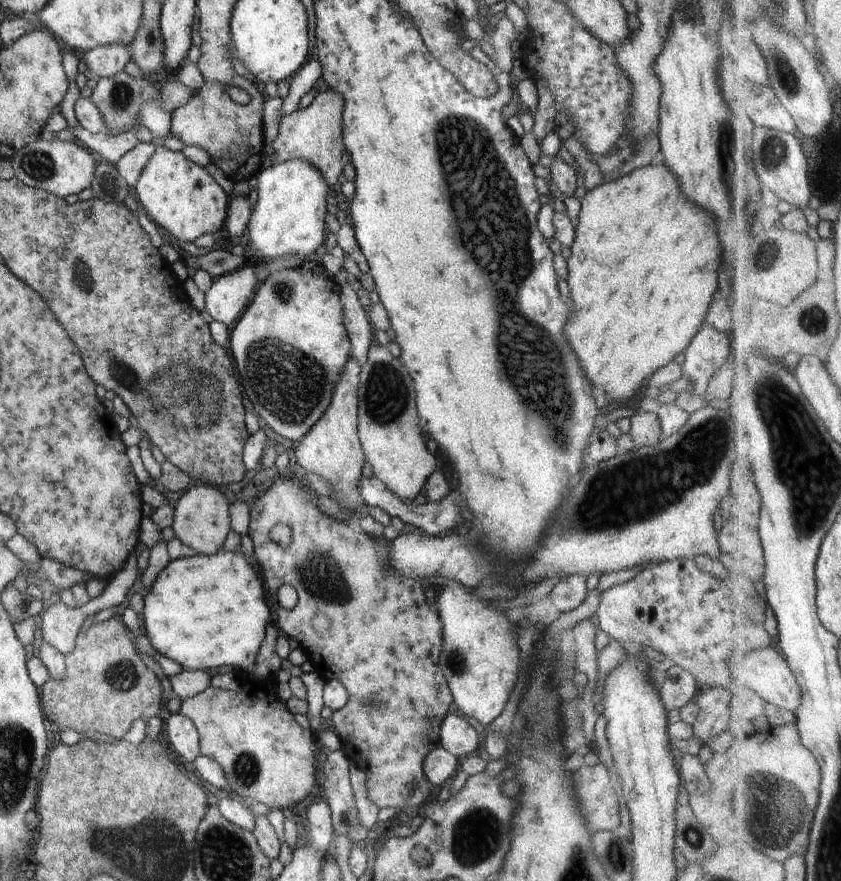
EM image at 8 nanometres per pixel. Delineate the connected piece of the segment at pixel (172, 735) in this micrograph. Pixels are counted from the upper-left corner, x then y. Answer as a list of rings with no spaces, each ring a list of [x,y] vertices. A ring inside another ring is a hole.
[[[180,711],[172,713],[166,724],[166,734],[176,752],[193,763],[200,753],[200,743],[197,728],[192,720]]]

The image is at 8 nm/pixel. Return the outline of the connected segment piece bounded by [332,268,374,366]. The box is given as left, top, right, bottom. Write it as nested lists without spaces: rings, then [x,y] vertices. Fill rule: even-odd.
[[[343,268],[332,279],[339,286],[339,299],[343,304],[343,323],[352,345],[351,354],[362,366],[374,340],[374,328],[366,318],[366,311],[359,301],[357,292],[350,287]]]

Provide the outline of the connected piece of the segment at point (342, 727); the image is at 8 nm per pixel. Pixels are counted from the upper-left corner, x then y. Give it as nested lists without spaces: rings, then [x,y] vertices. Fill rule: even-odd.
[[[294,474],[289,477],[278,476],[273,484],[264,492],[263,496],[256,499],[254,506],[250,509],[250,524],[249,524],[249,536],[254,543],[254,554],[252,560],[256,565],[256,568],[260,571],[261,579],[263,580],[264,587],[266,588],[269,607],[273,614],[273,621],[289,638],[298,640],[300,647],[304,648],[307,654],[307,660],[313,664],[313,668],[316,672],[321,673],[325,680],[336,679],[349,694],[348,702],[344,708],[334,711],[331,719],[332,724],[335,726],[335,730],[339,739],[341,740],[342,751],[349,758],[350,761],[354,761],[357,767],[364,772],[367,778],[367,793],[369,799],[378,806],[379,809],[386,808],[386,806],[392,806],[397,811],[404,810],[410,812],[412,808],[417,808],[422,805],[426,798],[431,794],[433,786],[428,782],[423,771],[424,757],[436,747],[440,747],[440,731],[443,720],[448,715],[448,708],[452,704],[453,698],[447,685],[447,680],[438,666],[438,658],[440,658],[440,650],[442,650],[442,624],[440,624],[440,618],[434,614],[434,610],[430,610],[426,606],[426,600],[424,600],[424,590],[422,590],[421,579],[404,578],[399,575],[389,564],[389,552],[391,547],[389,541],[383,536],[380,538],[374,538],[350,523],[336,520],[329,517],[325,513],[322,513],[316,505],[316,494],[310,489],[310,486],[302,480],[298,480]],[[276,524],[285,524],[292,530],[292,542],[290,546],[283,547],[277,542],[270,540],[270,529],[274,528]],[[282,584],[290,584],[298,594],[298,603],[293,610],[285,610],[280,603],[277,602],[277,590]],[[324,615],[330,621],[330,630],[321,635],[316,632],[313,627],[312,620],[315,616]]]

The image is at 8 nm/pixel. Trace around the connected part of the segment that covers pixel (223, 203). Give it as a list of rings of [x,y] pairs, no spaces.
[[[158,145],[148,164],[142,169],[140,178],[134,188],[134,197],[141,206],[141,210],[158,226],[164,227],[177,240],[192,243],[202,235],[210,235],[215,232],[223,232],[229,198],[222,187],[204,167],[188,159],[182,151],[168,150],[164,145]]]

